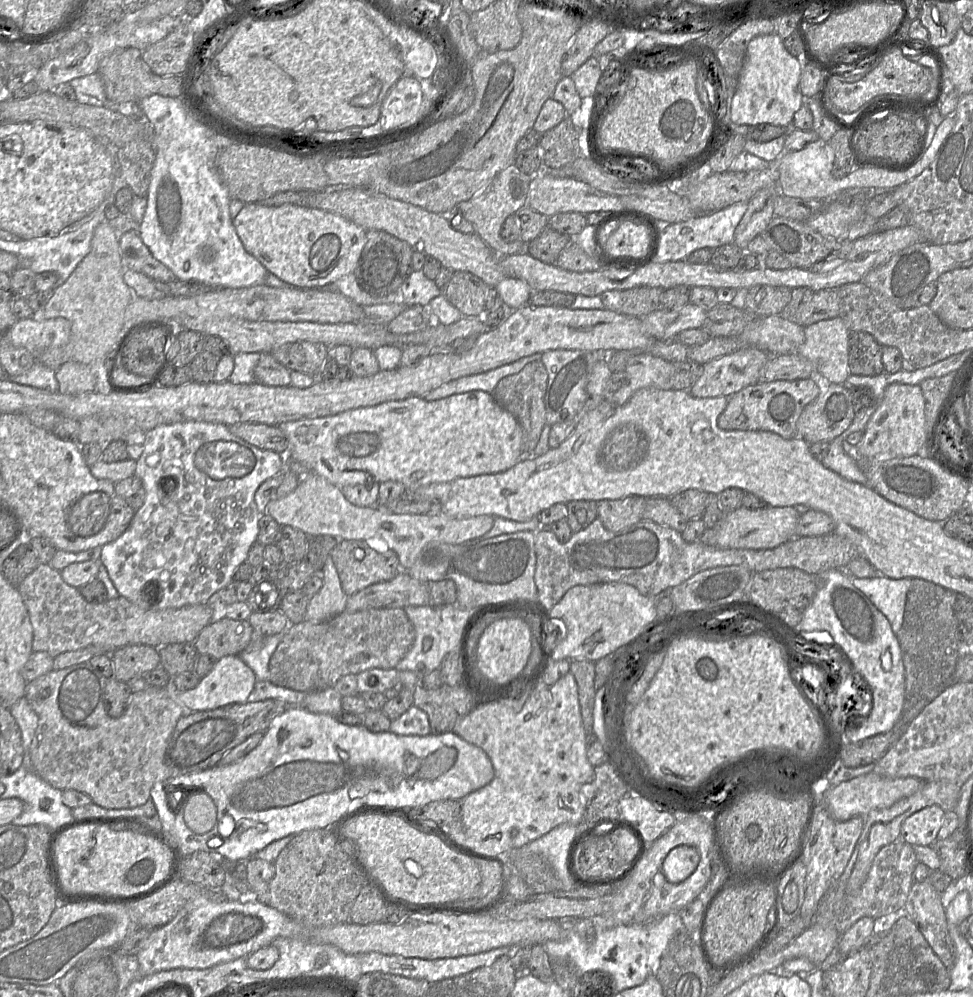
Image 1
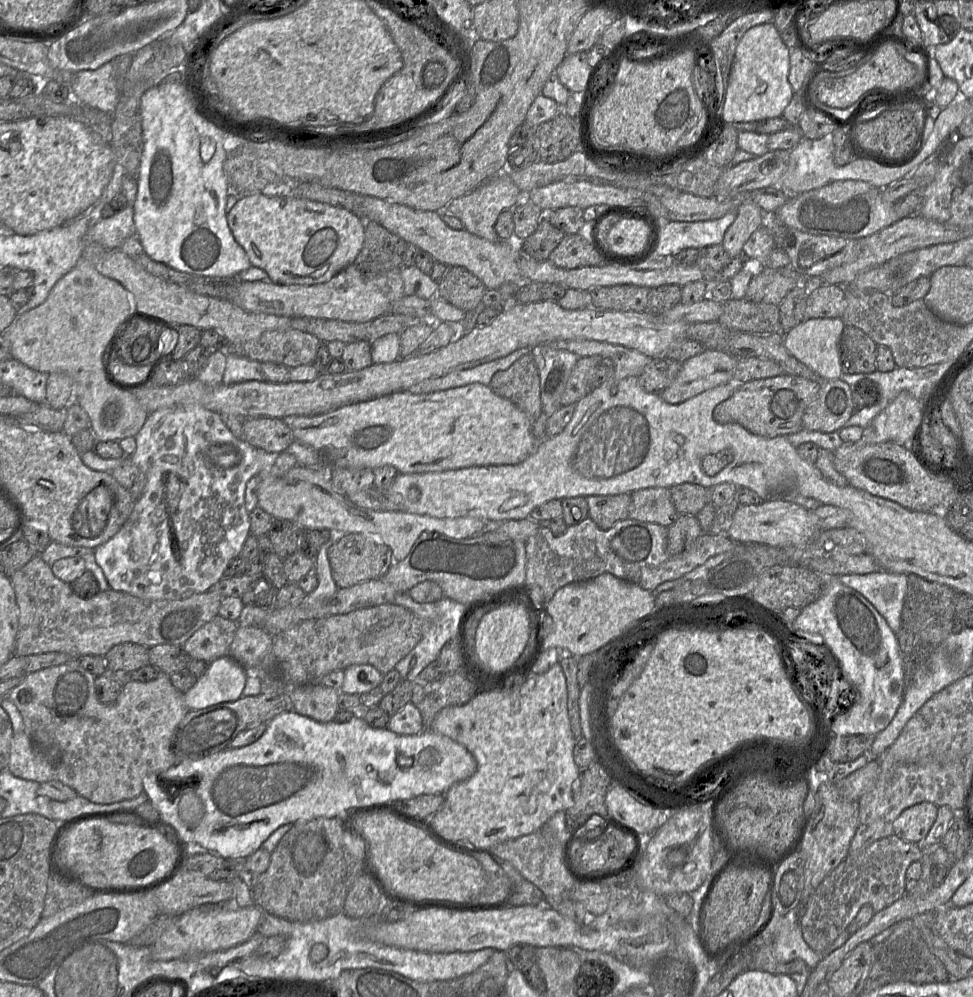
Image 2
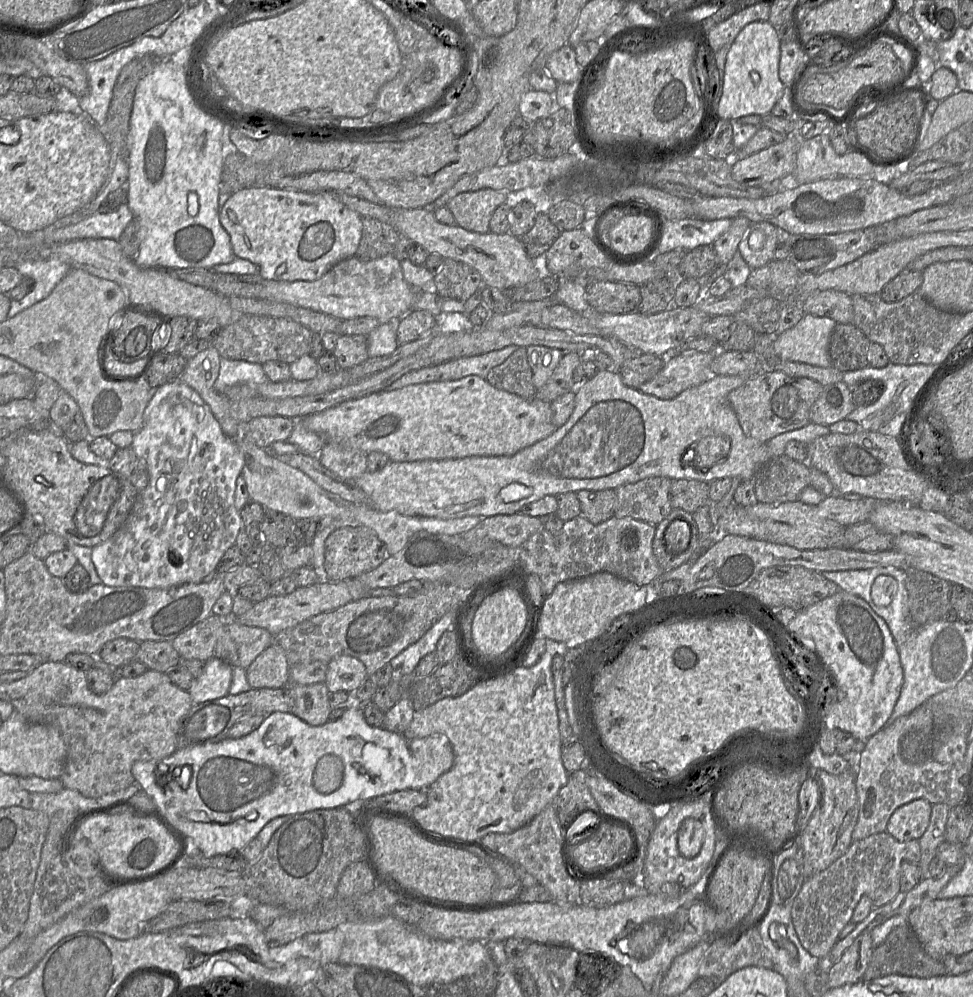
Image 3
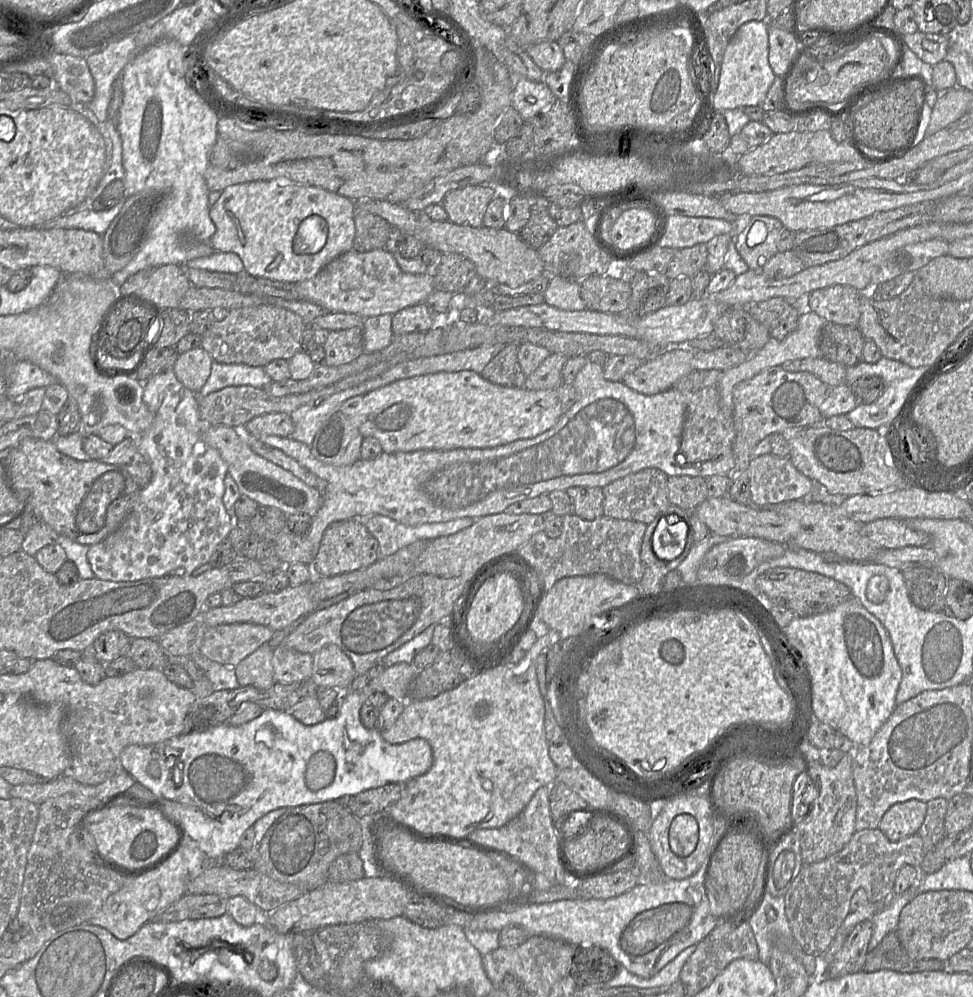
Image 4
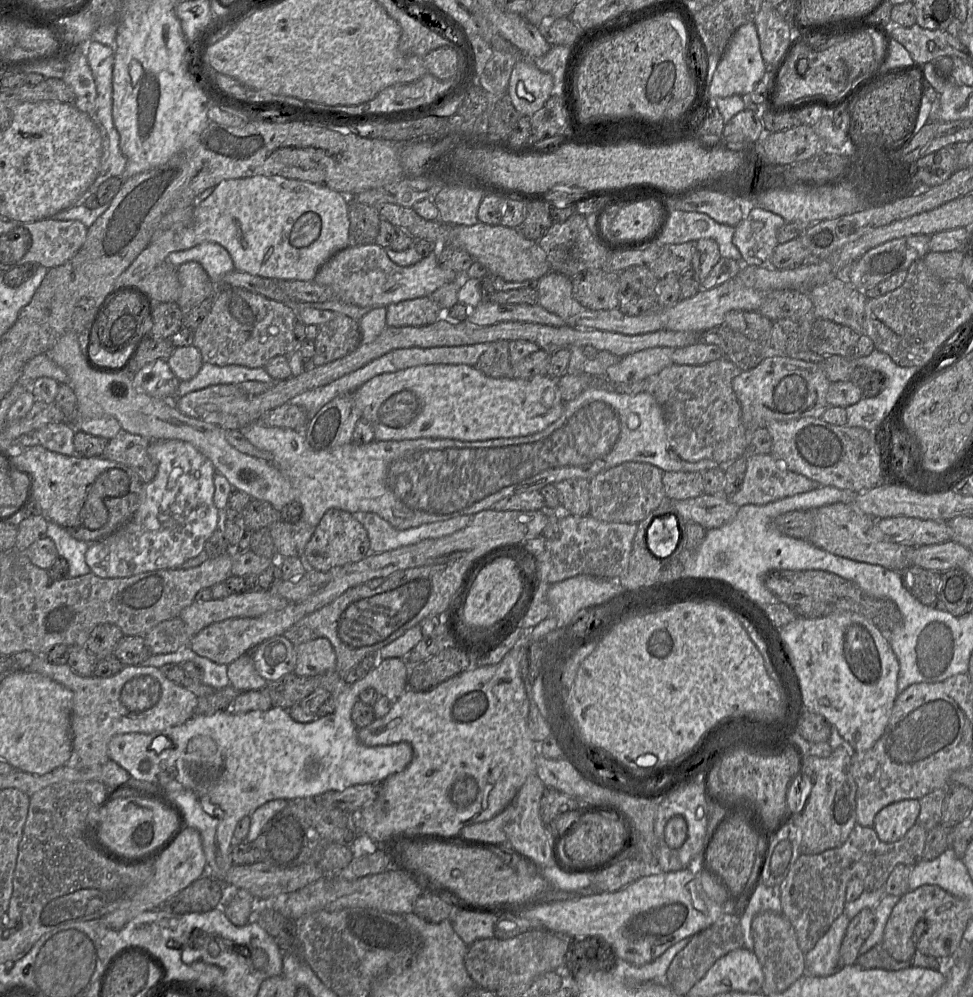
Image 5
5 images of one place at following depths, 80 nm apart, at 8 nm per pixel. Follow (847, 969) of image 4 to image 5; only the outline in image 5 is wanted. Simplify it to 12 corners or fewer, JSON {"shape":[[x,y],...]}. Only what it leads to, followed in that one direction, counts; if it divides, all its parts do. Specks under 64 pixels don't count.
{"shape":[[874,908],[853,917],[840,947],[840,966],[855,965],[875,926]]}

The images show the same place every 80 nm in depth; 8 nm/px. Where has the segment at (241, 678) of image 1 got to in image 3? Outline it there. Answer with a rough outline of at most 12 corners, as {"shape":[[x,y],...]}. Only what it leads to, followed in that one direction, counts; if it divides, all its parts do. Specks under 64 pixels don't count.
{"shape":[[206,661],[188,689],[194,704],[229,694],[233,667]]}

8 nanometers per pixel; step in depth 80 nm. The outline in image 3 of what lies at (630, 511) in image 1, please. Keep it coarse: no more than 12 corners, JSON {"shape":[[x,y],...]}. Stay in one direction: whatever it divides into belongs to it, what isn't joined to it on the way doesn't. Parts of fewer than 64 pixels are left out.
{"shape":[[615,490],[576,492],[581,515],[592,524],[614,516]]}

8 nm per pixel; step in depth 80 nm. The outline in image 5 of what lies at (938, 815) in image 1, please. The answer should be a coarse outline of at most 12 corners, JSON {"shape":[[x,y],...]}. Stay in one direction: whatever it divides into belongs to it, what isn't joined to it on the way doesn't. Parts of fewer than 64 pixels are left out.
{"shape":[[905,799],[883,807],[873,829],[896,842],[918,822],[920,802]]}

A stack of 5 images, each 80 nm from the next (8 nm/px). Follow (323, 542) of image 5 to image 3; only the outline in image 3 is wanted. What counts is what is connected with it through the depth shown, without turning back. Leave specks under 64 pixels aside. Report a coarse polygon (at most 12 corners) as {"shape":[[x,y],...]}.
{"shape":[[343,526],[325,541],[330,581],[358,578],[388,557],[370,529]]}

